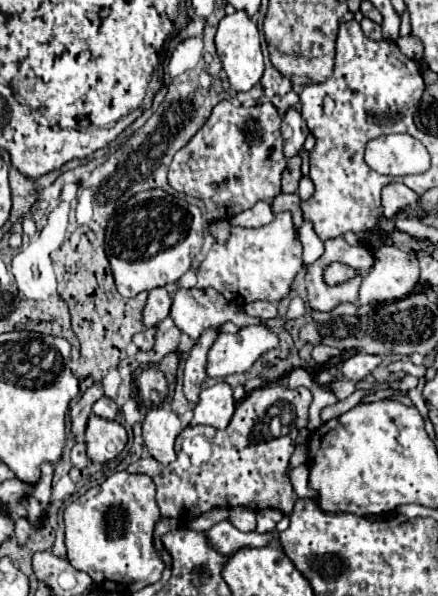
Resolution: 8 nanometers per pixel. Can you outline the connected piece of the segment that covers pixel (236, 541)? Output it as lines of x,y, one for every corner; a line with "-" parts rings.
221,521
207,531
207,539
217,551
221,551
225,555
233,555
237,549
269,545
273,539
273,533
257,533
257,531
241,533
229,521

